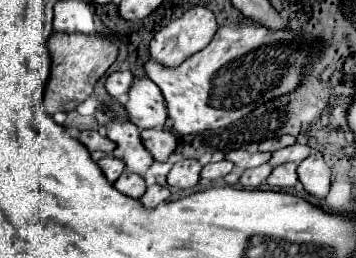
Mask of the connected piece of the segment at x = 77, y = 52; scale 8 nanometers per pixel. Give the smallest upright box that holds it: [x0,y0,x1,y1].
[41,33,117,115]

